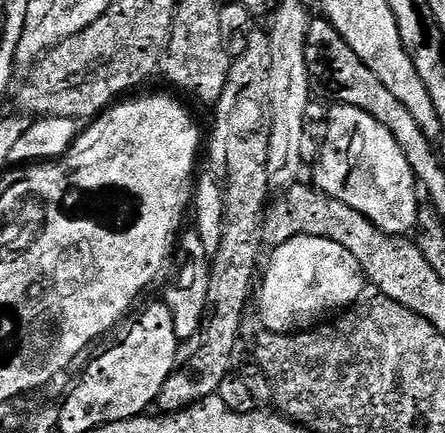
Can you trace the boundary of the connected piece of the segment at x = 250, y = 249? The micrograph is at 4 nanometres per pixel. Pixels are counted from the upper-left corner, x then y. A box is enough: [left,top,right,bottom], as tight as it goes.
[155,29,272,413]

